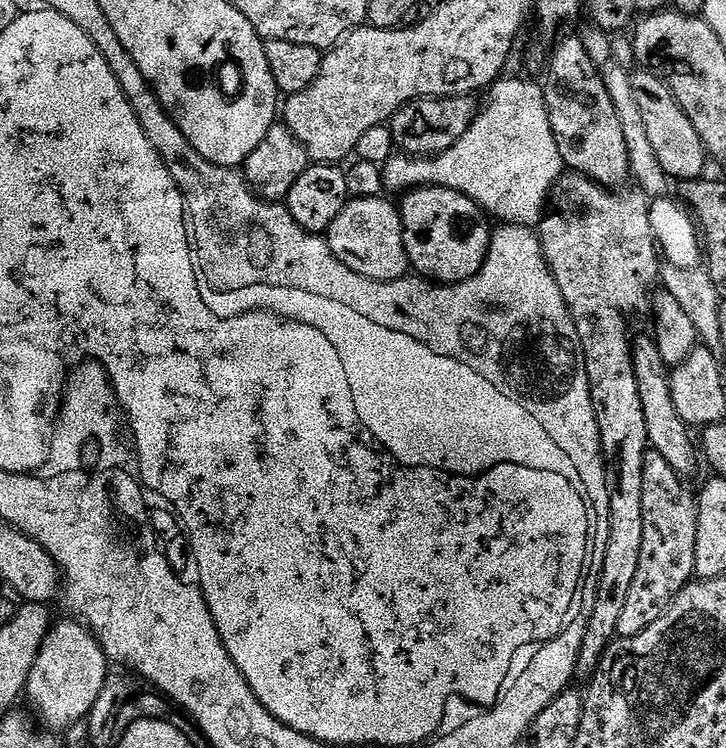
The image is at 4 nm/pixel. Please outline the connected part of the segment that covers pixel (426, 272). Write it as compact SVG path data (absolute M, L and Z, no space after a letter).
M421 186L411 189L404 198L398 207L409 265L415 271L417 268L421 277L441 284L461 284L478 274L492 240L490 220L484 209L453 188Z

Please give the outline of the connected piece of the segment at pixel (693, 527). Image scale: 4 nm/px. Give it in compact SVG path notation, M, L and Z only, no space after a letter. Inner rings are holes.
M651 450L644 453L642 466L642 510L644 529L642 530L642 554L638 558L638 571L630 586L630 598L622 618L618 618L617 637L637 636L646 630L672 605L678 593L693 583L696 563L694 550L698 538L698 500L687 488L685 477L679 476L662 458L662 454Z

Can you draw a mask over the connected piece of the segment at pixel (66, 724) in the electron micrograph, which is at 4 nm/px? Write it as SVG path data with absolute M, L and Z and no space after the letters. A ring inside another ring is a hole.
M71 618L72 620L60 620L57 619L55 623L53 623L52 628L48 631L48 636L42 642L42 646L40 647L40 653L38 654L38 658L34 662L34 666L30 670L30 674L28 675L28 686L26 689L26 700L29 700L30 703L36 707L35 715L39 717L41 716L44 719L43 727L48 730L56 730L52 728L72 728L76 723L83 721L89 714L92 712L92 707L94 706L94 702L98 702L98 694L102 690L102 686L108 679L110 679L110 671L108 672L108 668L110 669L110 662L104 656L104 651L102 650L102 646L95 638L92 637L92 631L86 627L84 623L82 623L79 619Z

